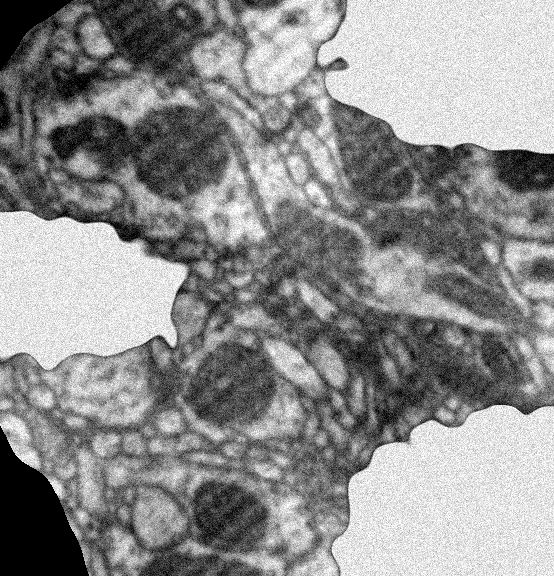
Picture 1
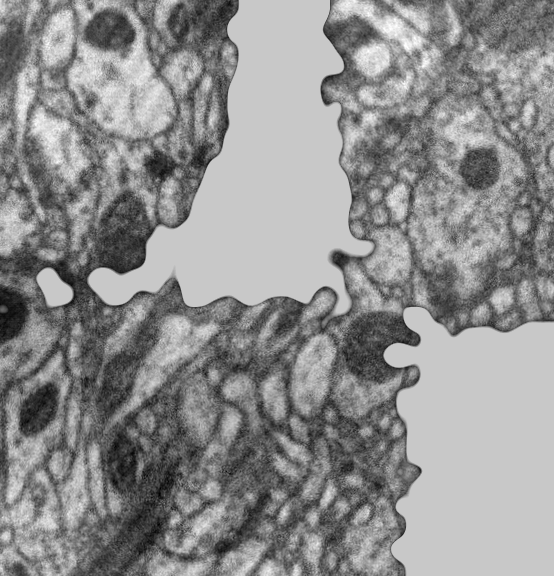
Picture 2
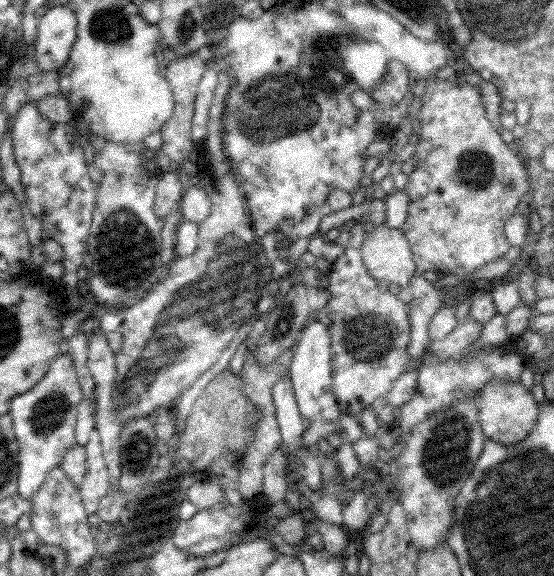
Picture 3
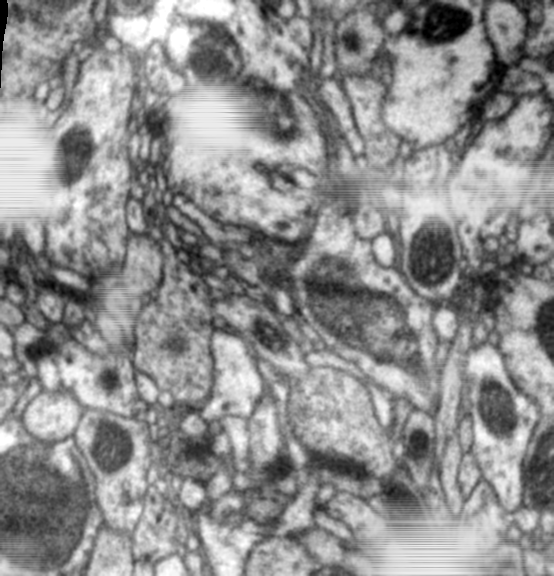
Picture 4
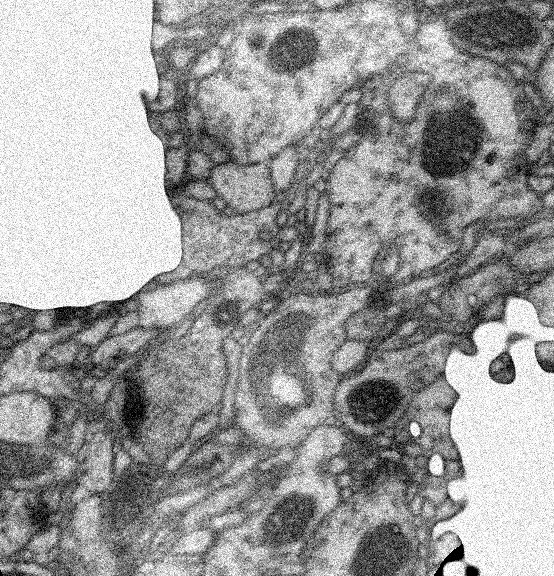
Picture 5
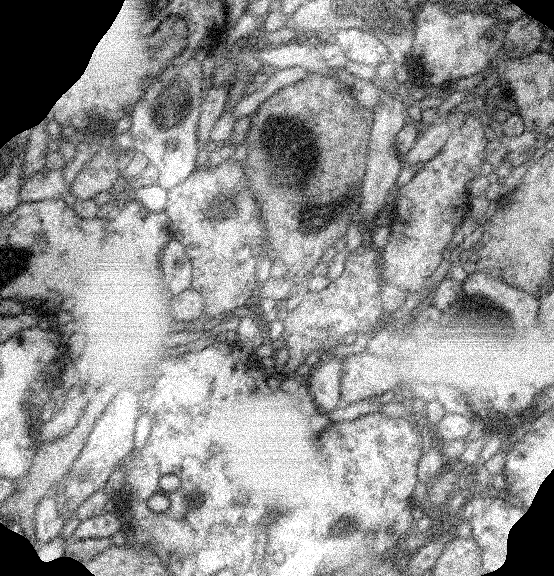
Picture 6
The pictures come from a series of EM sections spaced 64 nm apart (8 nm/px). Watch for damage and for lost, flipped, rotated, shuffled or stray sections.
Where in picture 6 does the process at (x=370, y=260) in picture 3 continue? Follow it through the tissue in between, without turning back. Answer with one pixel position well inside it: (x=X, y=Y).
(x=365, y=376)

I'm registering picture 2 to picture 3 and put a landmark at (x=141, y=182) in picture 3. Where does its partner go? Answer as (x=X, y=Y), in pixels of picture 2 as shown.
(x=148, y=182)

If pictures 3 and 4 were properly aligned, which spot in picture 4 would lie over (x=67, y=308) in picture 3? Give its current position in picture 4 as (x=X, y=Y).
(x=485, y=303)

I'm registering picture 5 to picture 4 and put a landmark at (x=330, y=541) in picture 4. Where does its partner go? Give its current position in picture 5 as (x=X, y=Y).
(x=62, y=437)

